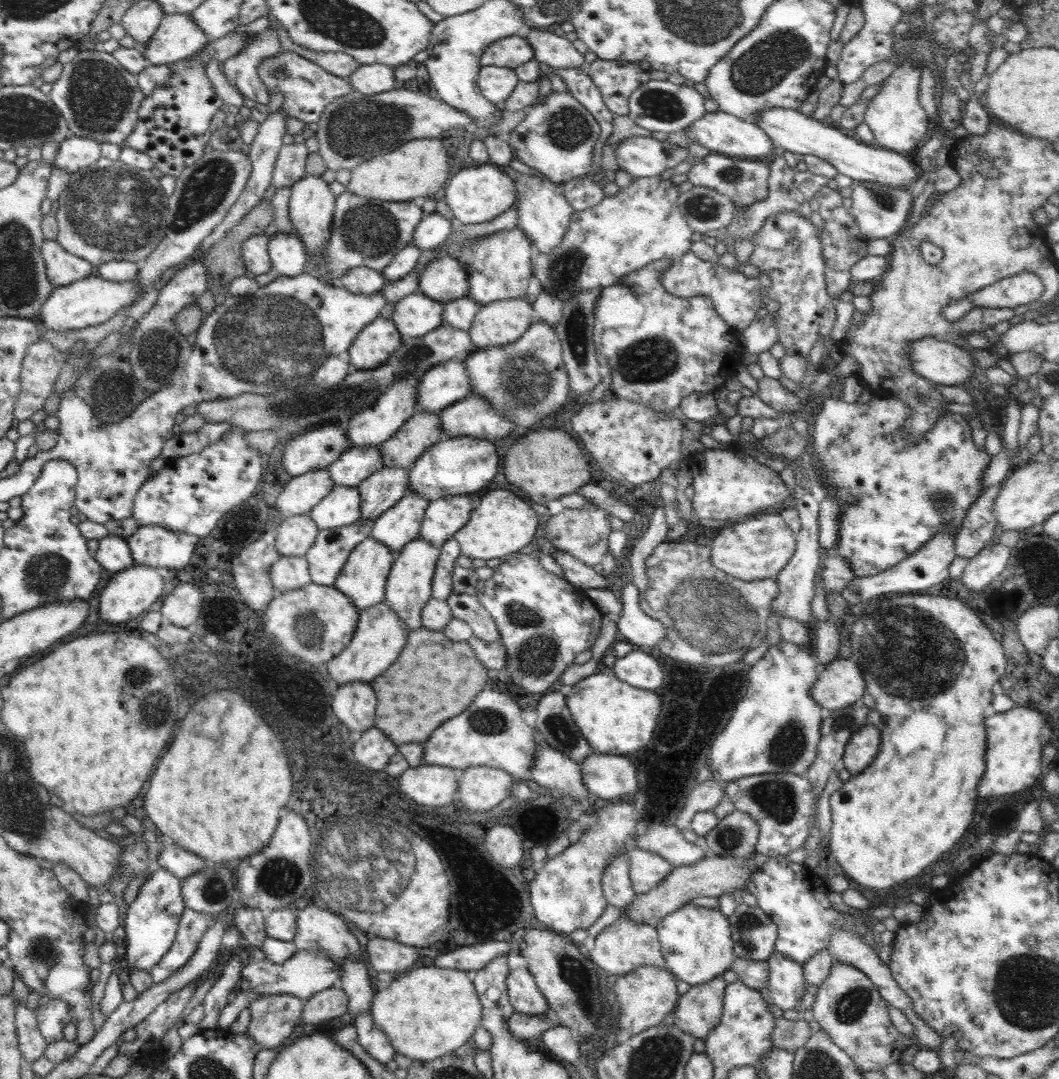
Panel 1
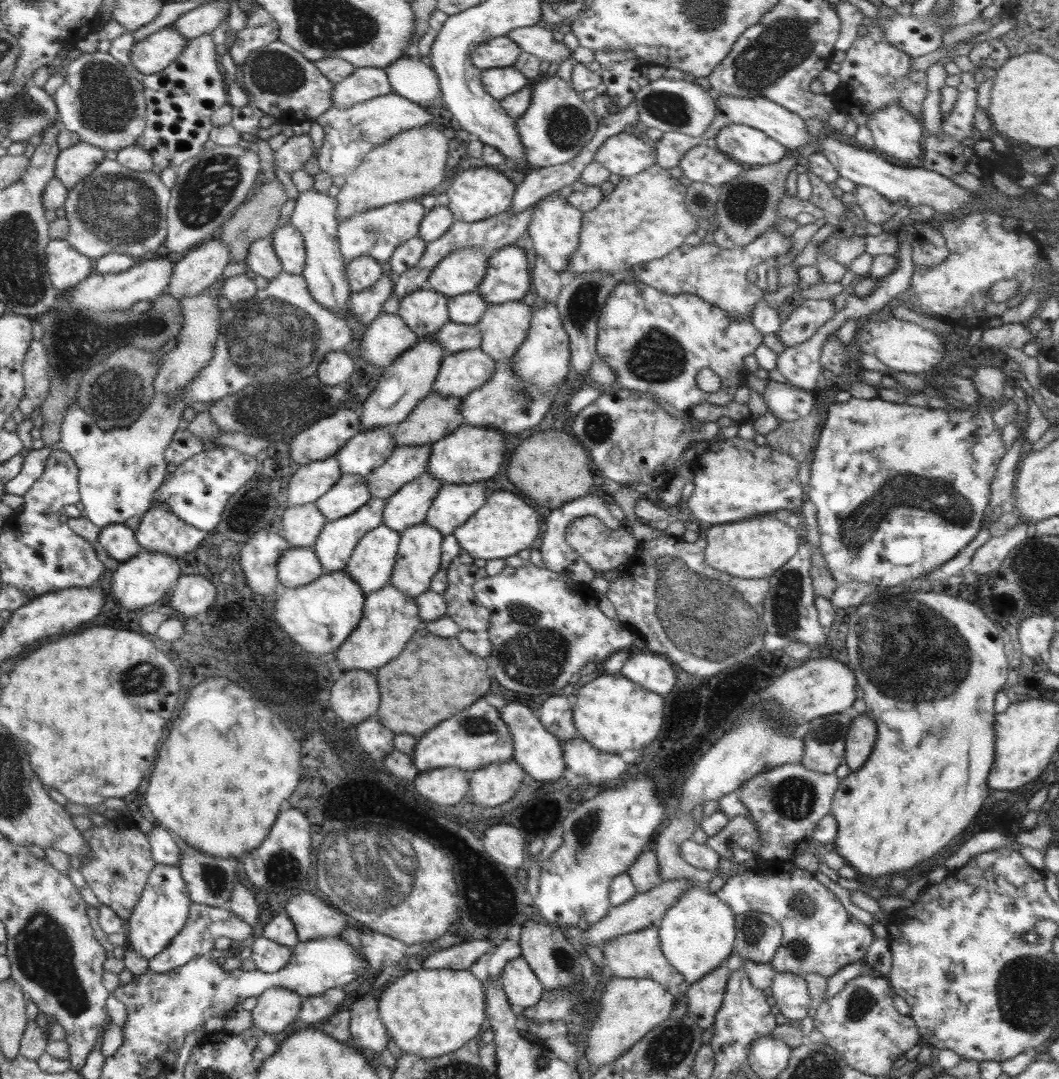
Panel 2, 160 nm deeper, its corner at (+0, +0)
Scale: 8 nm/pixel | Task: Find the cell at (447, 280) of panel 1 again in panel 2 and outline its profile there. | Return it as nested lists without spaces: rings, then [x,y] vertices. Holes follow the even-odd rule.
[[[480,247],[450,252],[431,270],[428,284],[445,297],[478,292],[489,265],[489,255]]]

